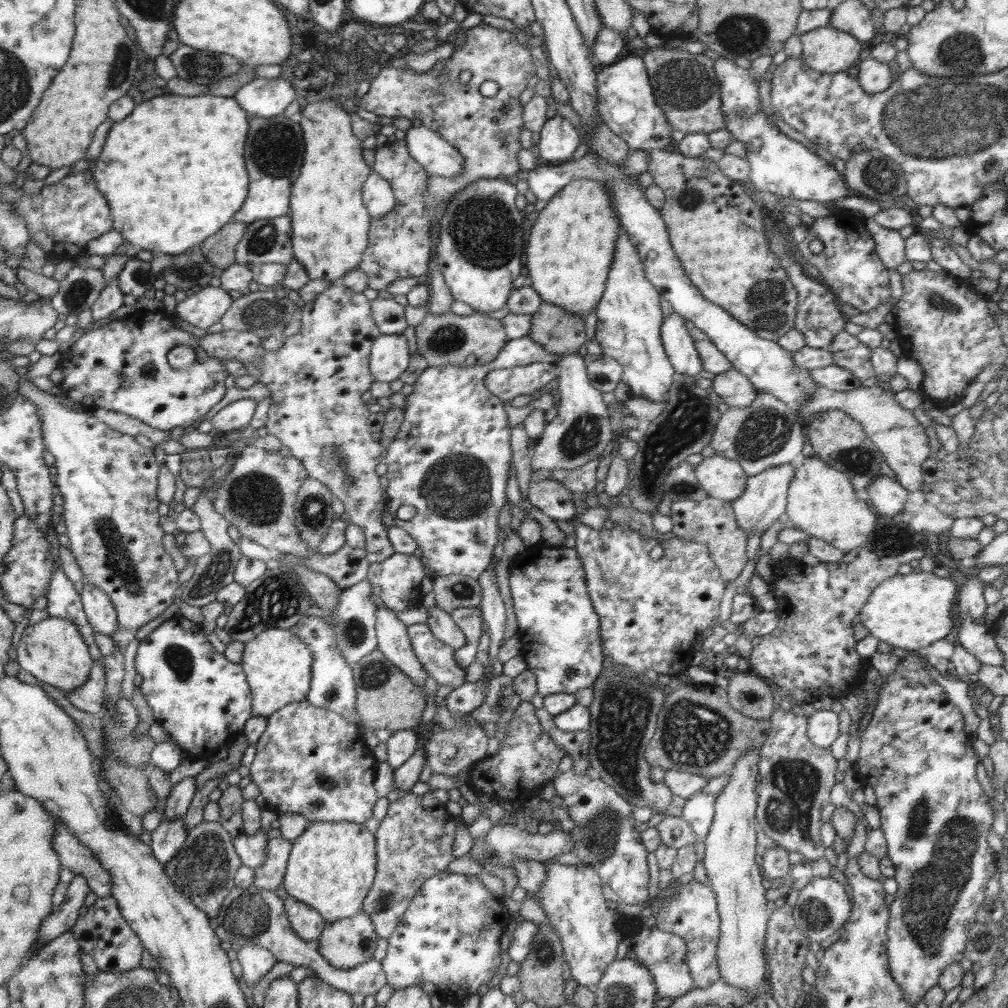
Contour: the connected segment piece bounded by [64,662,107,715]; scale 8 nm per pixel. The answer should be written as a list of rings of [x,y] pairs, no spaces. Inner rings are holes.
[[[93,662],[88,680],[79,688],[65,692],[65,697],[72,706],[87,713],[100,715],[105,702],[107,679],[103,662]]]

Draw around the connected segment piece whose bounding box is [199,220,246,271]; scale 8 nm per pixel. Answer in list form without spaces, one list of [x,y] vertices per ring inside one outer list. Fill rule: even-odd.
[[[232,221],[222,230],[217,230],[210,238],[199,244],[204,258],[216,269],[224,271],[235,262],[235,248],[244,236],[246,224]]]

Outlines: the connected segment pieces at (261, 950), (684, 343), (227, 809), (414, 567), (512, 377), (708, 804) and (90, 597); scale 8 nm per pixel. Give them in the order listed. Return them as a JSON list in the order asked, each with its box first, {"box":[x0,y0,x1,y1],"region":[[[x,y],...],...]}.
[{"box":[237,945,278,989],"region":[[[260,945],[239,947],[237,959],[242,965],[240,981],[251,989],[256,985],[256,981],[260,981],[262,976],[266,975],[278,961],[268,949]]]},{"box":[660,312,704,378],"region":[[[676,312],[664,316],[660,333],[662,333],[662,345],[675,372],[698,378],[704,367],[694,346],[694,339],[685,326],[685,320]]]},{"box":[218,785,243,839],"region":[[[230,785],[218,800],[220,807],[220,824],[229,832],[232,839],[243,834],[242,791],[238,785]]]},{"box":[367,552,426,613],"region":[[[395,552],[384,562],[371,563],[367,579],[370,581],[372,593],[380,596],[385,606],[397,613],[416,608],[421,604],[424,593],[420,590],[420,582],[426,576],[422,561],[418,557]]]},{"box":[484,362,558,402],"region":[[[534,362],[529,365],[488,372],[484,386],[502,402],[511,401],[521,394],[531,395],[558,376],[558,365],[546,362]]]},{"box":[681,791,716,841],"region":[[[699,791],[686,799],[681,817],[692,827],[703,841],[712,824],[715,814],[716,795]]]},{"box":[80,583,118,636],"region":[[[86,583],[80,594],[84,613],[94,632],[111,636],[118,630],[116,607],[108,594],[98,589],[94,583]]]}]

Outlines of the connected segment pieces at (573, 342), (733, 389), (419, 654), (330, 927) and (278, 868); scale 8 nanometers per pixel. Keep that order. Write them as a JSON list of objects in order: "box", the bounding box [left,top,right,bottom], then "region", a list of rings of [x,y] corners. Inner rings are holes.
[{"box":[527,301,587,355],"region":[[[544,301],[532,314],[532,328],[527,336],[552,353],[579,355],[587,344],[584,321],[584,317]]]},{"box":[710,368,758,408],"region":[[[730,368],[724,374],[716,374],[710,390],[713,390],[730,407],[748,408],[758,396],[757,388],[748,377]]]},{"box":[407,624,466,690],"region":[[[410,624],[407,636],[412,653],[438,685],[454,690],[466,683],[466,669],[455,660],[455,649],[439,640],[427,624]]]},{"box":[318,912,378,969],"region":[[[362,912],[327,924],[318,951],[332,966],[347,969],[372,960],[378,939],[372,919]]]},{"box":[254,836,293,891],"region":[[[282,836],[268,840],[266,862],[254,869],[254,887],[270,891],[278,889],[283,882],[292,844],[293,841]]]}]

